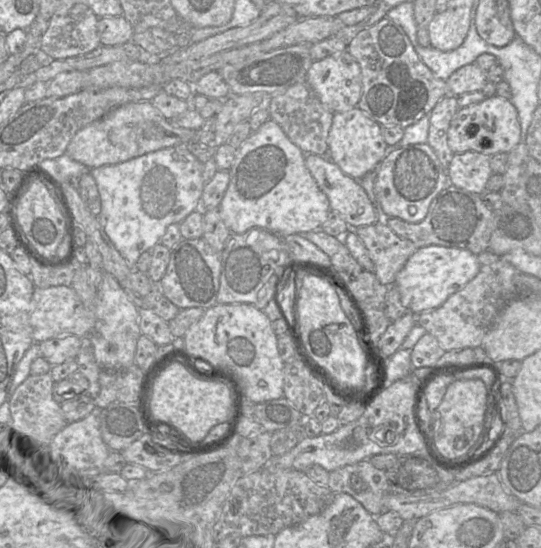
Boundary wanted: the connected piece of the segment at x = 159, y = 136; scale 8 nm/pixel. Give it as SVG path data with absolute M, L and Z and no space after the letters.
M149 101L131 102L77 131L67 146L66 154L90 169L97 168L125 162L162 148L197 142L197 132L173 125Z

